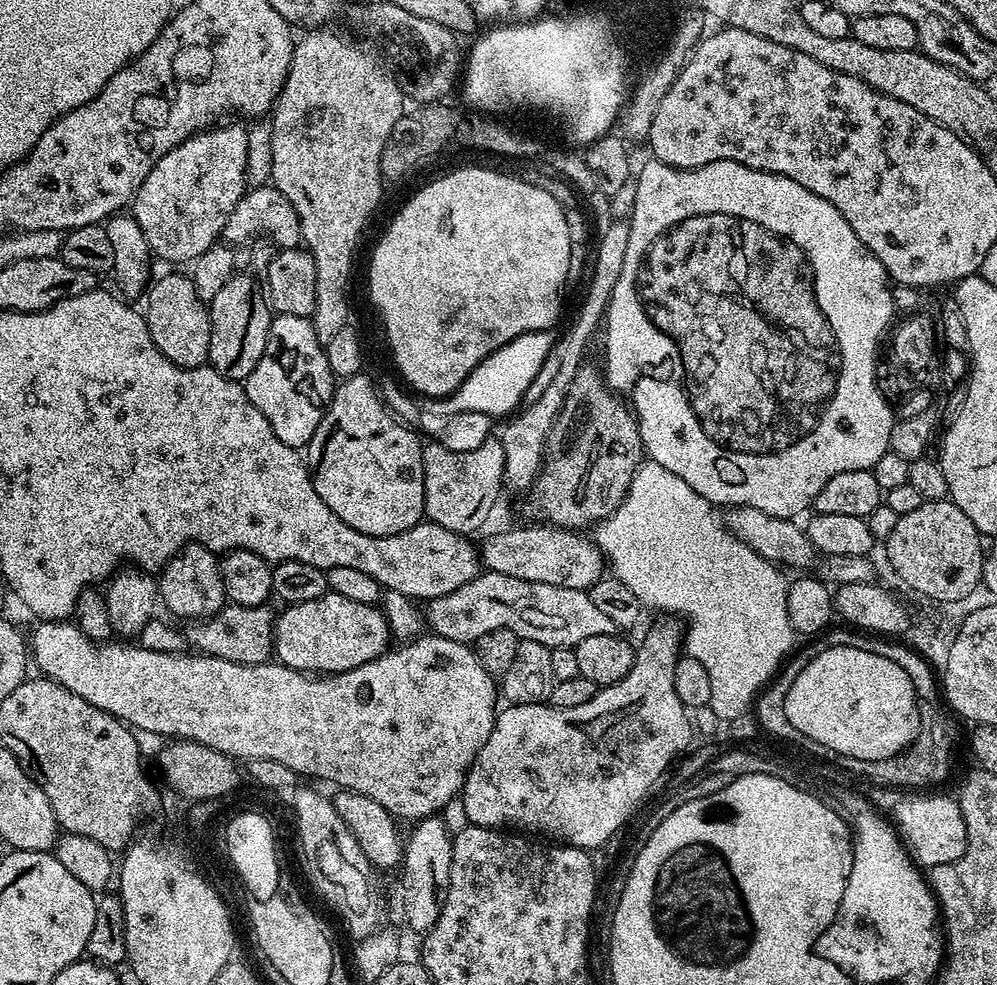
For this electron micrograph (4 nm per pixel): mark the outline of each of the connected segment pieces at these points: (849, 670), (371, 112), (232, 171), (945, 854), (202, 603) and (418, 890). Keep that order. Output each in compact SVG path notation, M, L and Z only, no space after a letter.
M847 646L825 647L805 666L785 695L786 718L794 726L812 739L814 743L828 746L838 754L862 760L890 758L911 746L920 732L918 699L910 677L897 662L890 662L884 652L871 652L867 646L850 649Z
M321 26L305 31L305 36L295 41L288 77L284 79L284 88L270 116L273 124L273 172L270 183L286 194L294 206L300 222L303 247L314 258L316 309L310 319L323 345L328 344L330 338L342 330L342 326L350 323L344 297L353 244L369 209L377 204L379 163L382 162L382 150L386 146L389 128L392 128L393 120L406 112L406 93L397 77L370 53L363 52L354 41L330 29Z
M240 122L225 123L228 132L218 132L213 127L196 133L190 140L183 140L177 148L171 148L150 174L130 201L130 214L138 222L148 243L148 249L157 261L169 260L172 266L191 265L206 250L221 239L230 210L238 206L247 185L246 160L248 128Z
M908 794L895 808L894 827L908 849L908 855L925 869L942 866L962 858L966 850L966 822L962 818L959 799L932 794Z
M200 544L185 548L170 563L164 565L159 573L158 596L163 607L165 604L177 616L177 621L203 622L218 614L218 610L224 608L228 595L222 586L217 553L211 552L209 548L203 548Z
M439 815L427 816L425 820L415 821L412 833L407 833L404 846L404 859L400 872L400 884L404 887L404 920L419 934L427 934L438 922L438 914L442 914L442 906L446 902L446 894L450 890L450 866L452 865L453 833L449 825L440 821Z

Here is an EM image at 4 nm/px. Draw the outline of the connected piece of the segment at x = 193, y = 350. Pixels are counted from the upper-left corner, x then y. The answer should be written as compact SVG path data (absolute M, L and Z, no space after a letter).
M172 270L169 276L153 283L146 293L148 308L146 319L150 338L154 338L154 346L183 368L203 368L208 364L208 351L210 350L210 334L212 333L212 318L207 303L200 300L195 290L191 275L184 276L180 270Z

